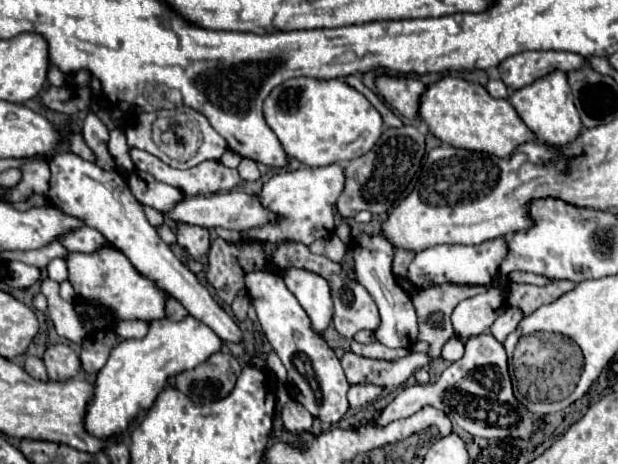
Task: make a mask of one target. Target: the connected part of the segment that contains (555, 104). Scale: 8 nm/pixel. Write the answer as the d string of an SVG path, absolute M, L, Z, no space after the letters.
M553 70L547 76L537 78L533 84L519 88L509 100L517 110L519 118L535 132L537 140L543 140L547 144L567 144L579 136L581 120L573 104L573 94L565 72Z

